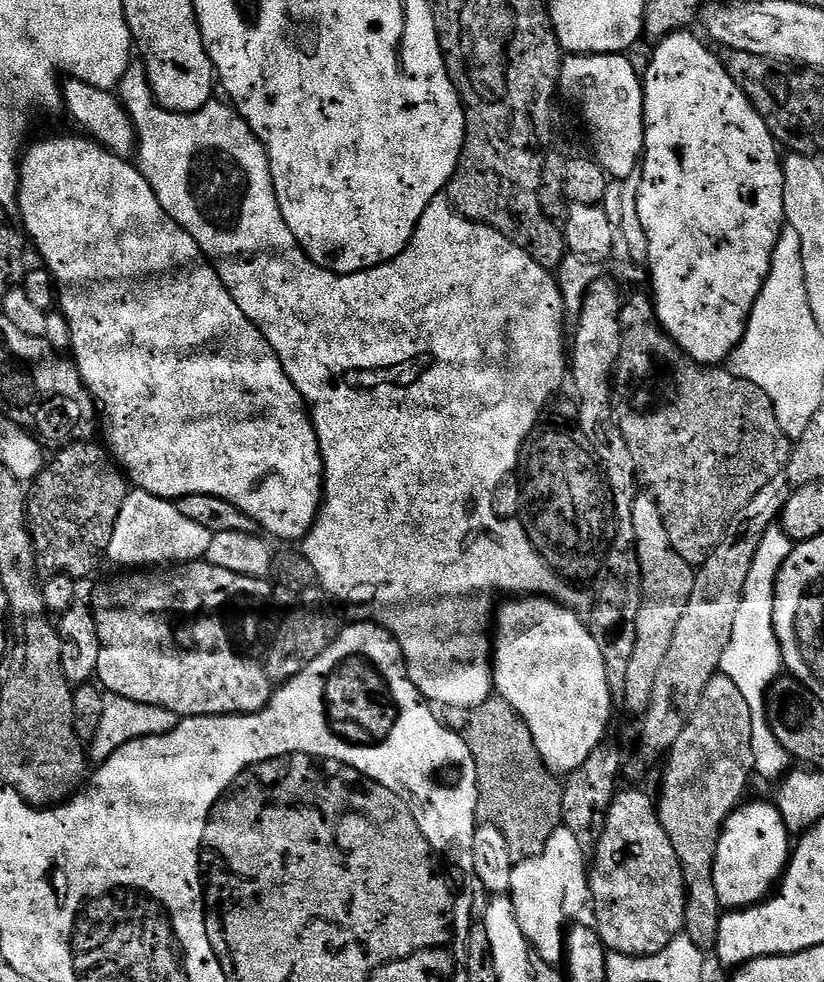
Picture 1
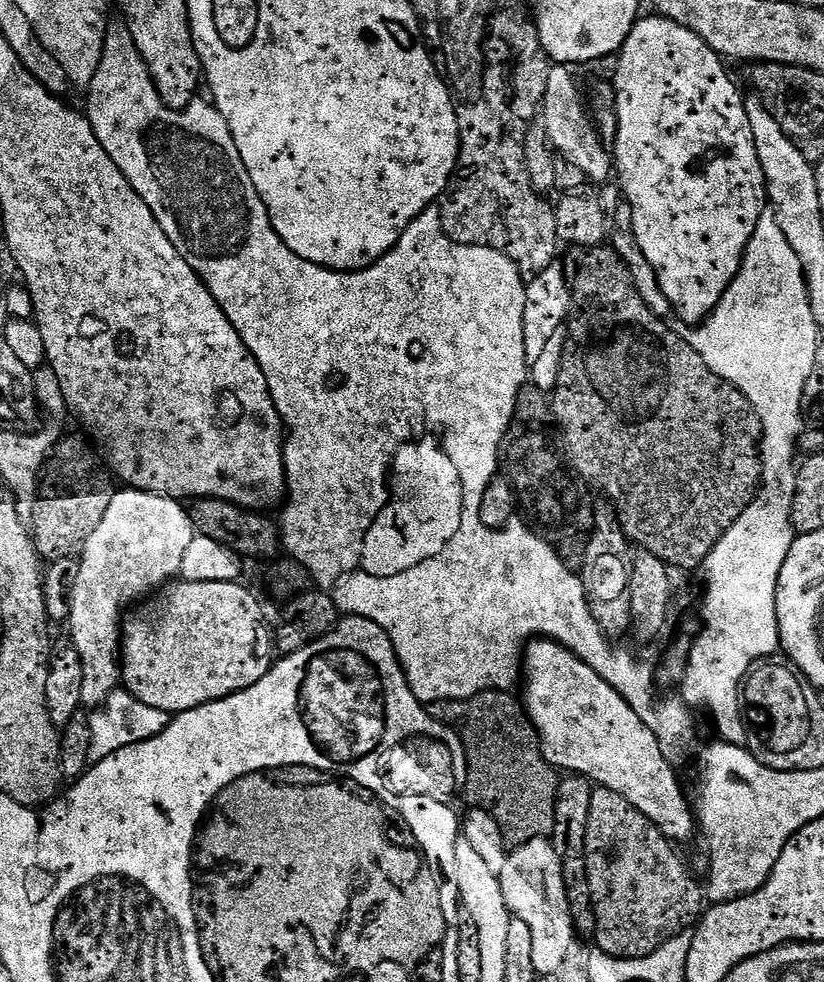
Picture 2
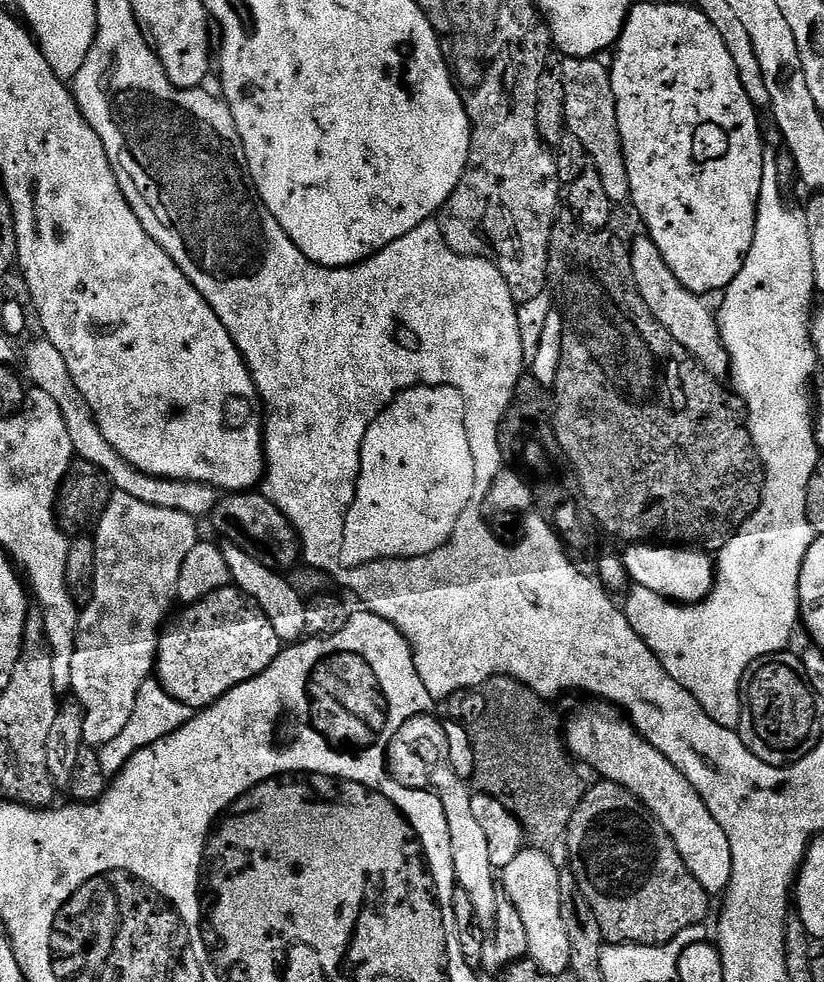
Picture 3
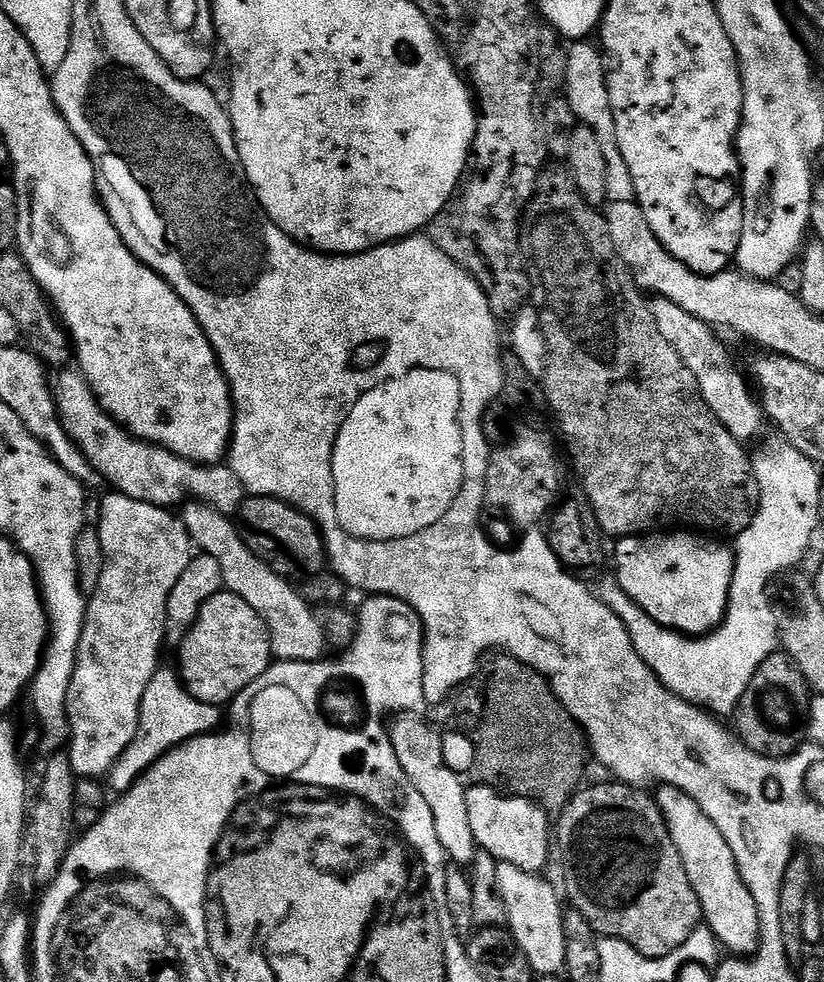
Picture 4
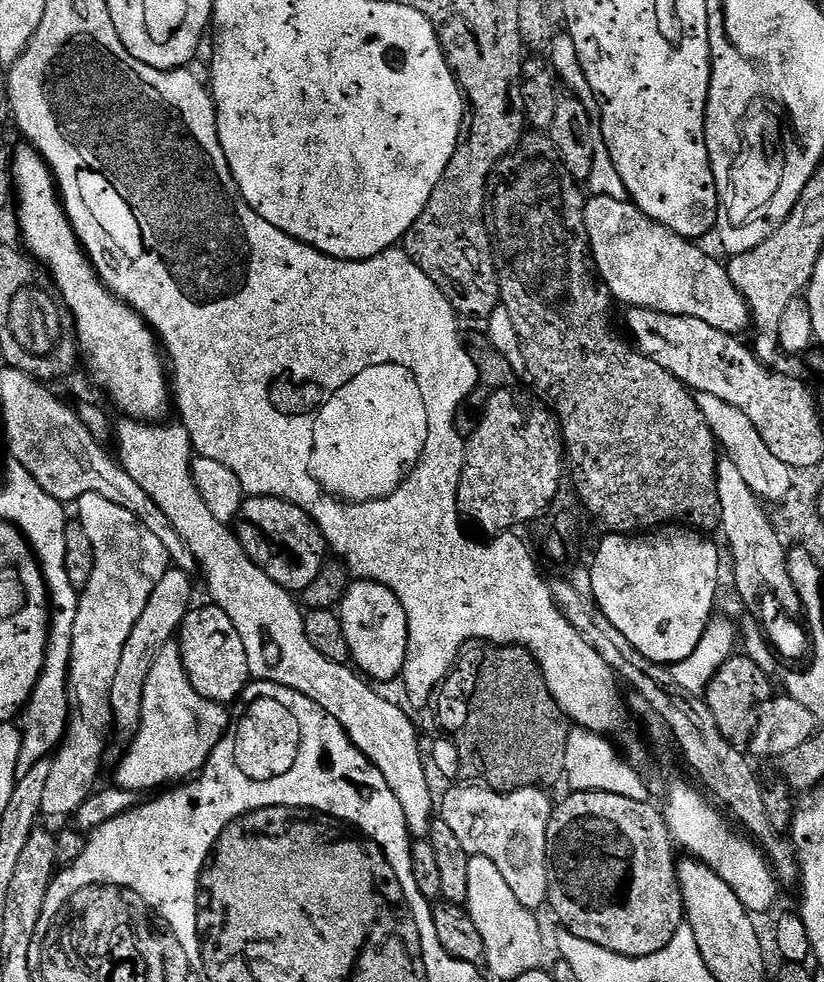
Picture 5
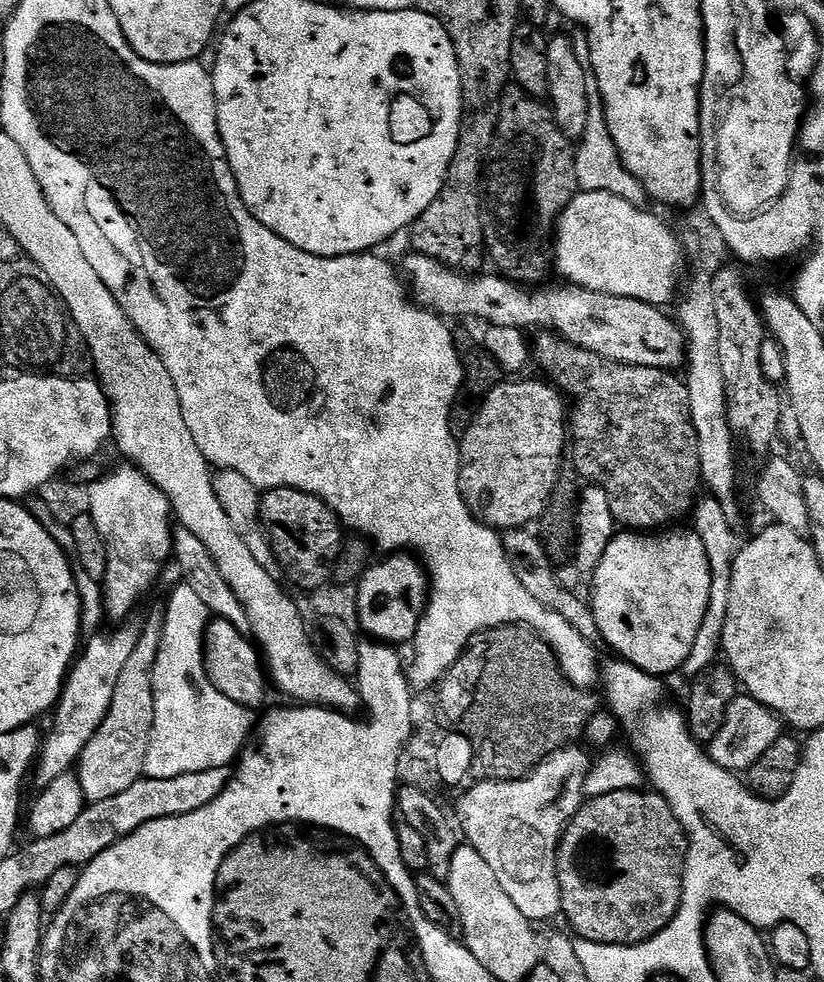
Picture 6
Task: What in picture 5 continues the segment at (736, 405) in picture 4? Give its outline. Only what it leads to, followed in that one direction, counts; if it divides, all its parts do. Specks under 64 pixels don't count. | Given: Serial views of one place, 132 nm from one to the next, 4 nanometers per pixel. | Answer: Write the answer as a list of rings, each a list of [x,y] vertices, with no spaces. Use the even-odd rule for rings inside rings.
[[[699,393],[697,404],[707,418],[717,443],[728,452],[727,455],[737,464],[742,476],[757,495],[770,502],[770,500],[785,501],[794,488],[794,472],[784,460],[779,459],[772,448],[769,447],[761,432],[754,426],[752,420],[737,407],[716,398],[714,395]],[[788,495],[788,497],[786,497]]]

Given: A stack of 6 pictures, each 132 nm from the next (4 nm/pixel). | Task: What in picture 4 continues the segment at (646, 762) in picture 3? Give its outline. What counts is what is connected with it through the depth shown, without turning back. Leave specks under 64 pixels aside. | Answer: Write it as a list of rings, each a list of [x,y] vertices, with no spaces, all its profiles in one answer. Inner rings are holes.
[[[667,786],[657,792],[660,793],[654,796],[655,803],[682,858],[688,883],[696,892],[703,923],[714,933],[717,945],[723,951],[725,948],[736,958],[747,957],[760,944],[758,906],[754,906],[754,898],[750,898],[750,890],[746,890],[746,882],[742,882],[730,846],[726,846],[719,830],[684,792]]]

